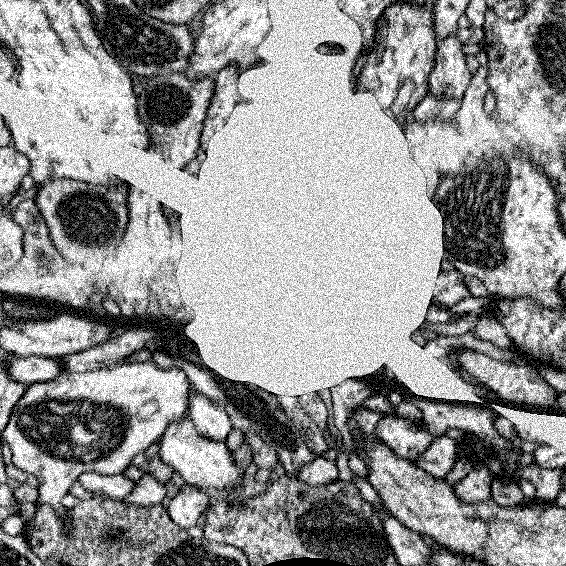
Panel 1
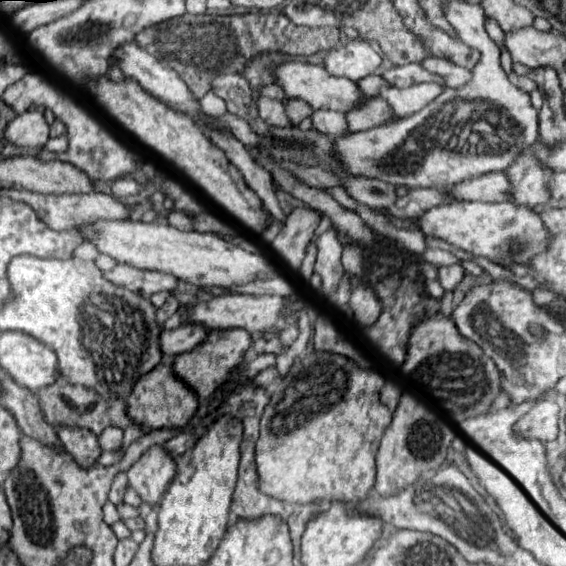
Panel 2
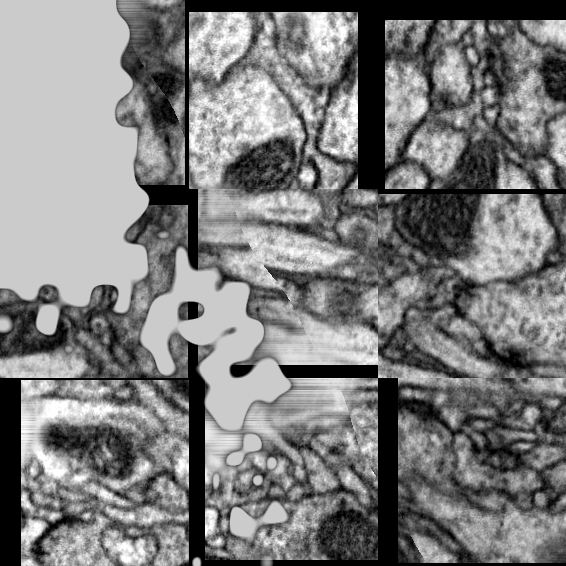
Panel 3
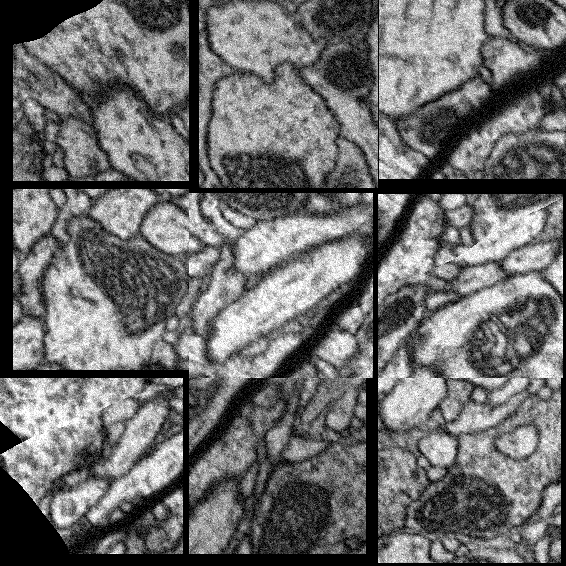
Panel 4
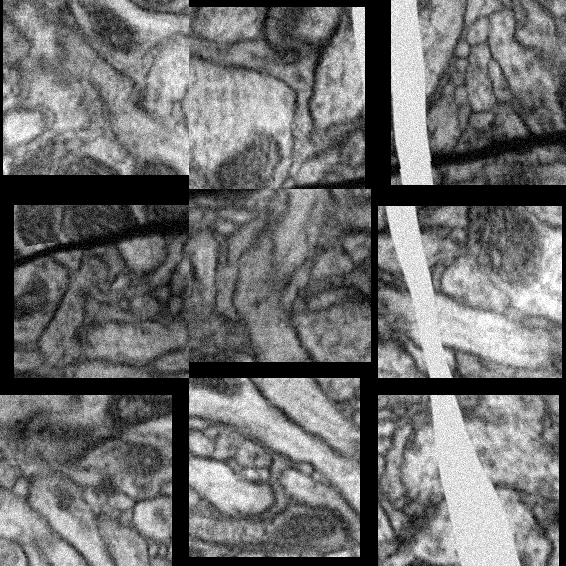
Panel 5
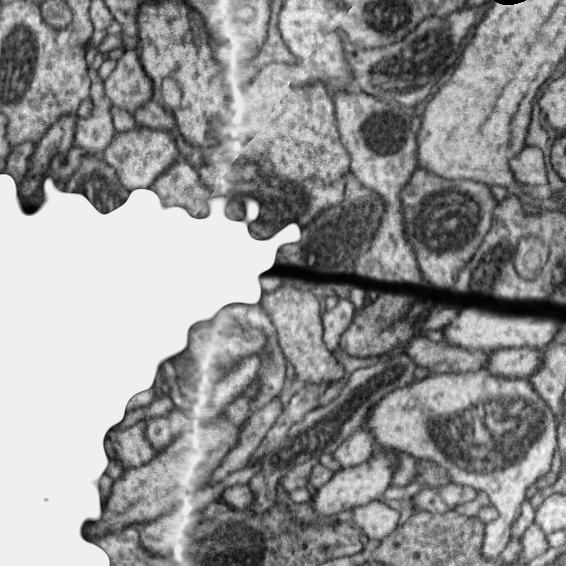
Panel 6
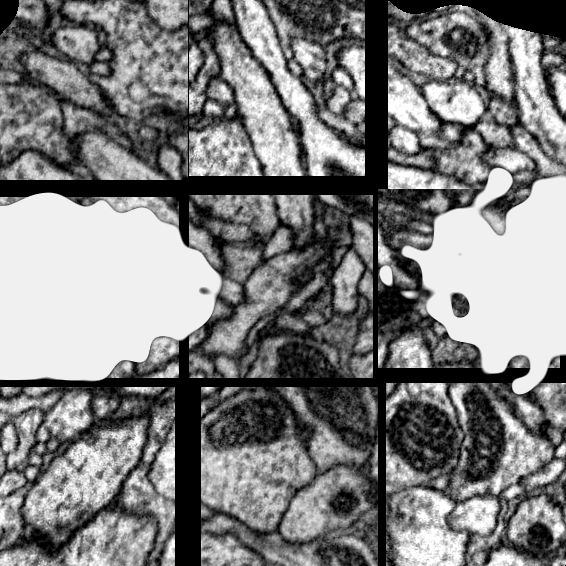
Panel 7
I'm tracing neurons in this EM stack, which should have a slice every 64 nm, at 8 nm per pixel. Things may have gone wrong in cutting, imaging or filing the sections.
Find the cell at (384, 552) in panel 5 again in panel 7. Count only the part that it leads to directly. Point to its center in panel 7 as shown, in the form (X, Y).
(296, 8)

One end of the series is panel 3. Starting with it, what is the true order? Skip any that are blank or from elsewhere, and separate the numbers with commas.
3, 4, 1, 6, 2, 7, 5

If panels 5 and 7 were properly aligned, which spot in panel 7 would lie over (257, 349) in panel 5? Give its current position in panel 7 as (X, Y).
(313, 207)

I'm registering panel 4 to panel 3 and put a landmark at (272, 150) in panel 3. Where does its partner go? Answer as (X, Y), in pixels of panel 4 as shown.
(247, 164)

